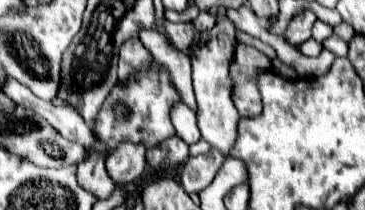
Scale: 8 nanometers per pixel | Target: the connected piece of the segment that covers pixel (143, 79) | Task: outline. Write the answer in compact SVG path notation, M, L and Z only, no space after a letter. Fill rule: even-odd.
M149 66L147 70L137 70L133 72L127 80L119 82L111 94L107 96L107 100L103 102L99 114L97 114L97 120L93 122L93 134L105 142L105 146L109 150L115 150L121 142L133 142L133 144L143 144L147 150L153 148L153 146L159 146L163 140L171 138L175 134L175 128L171 124L171 108L173 104L181 102L181 96L177 92L177 88L173 86L171 82L171 76L165 68L161 66ZM117 102L125 102L131 110L131 120L125 122L119 122L115 120L115 114L113 114L113 106Z

